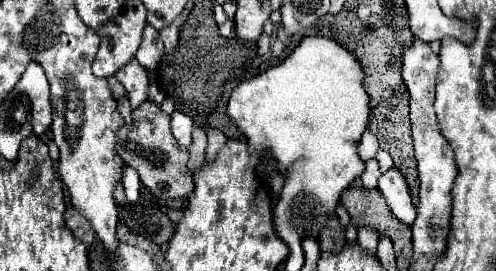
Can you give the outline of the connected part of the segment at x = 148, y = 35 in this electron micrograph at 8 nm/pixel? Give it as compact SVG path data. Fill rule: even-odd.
M151 25L145 27L143 31L143 43L137 51L137 61L141 61L141 65L145 69L155 69L163 57L165 49L163 49L163 41L159 37L159 31L153 29Z

